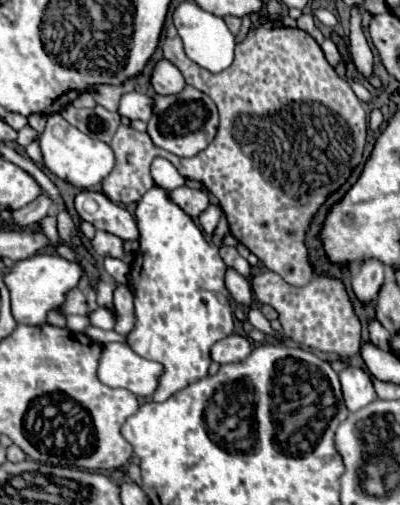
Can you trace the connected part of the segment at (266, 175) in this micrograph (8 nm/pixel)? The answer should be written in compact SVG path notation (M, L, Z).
M251 28L247 36L235 44L235 60L223 72L209 72L187 58L179 36L167 38L162 45L164 57L177 64L185 82L205 92L219 110L219 130L213 142L191 158L179 158L163 148L153 146L147 132L137 132L131 126L119 126L111 148L115 152L115 168L103 180L103 192L117 204L139 202L141 196L151 188L149 166L155 156L167 158L181 176L203 182L211 194L219 200L221 210L229 220L229 230L243 246L255 254L261 264L279 274L293 286L305 286L313 280L313 268L307 262L307 248L303 244L309 220L319 210L319 204L335 192L351 170L363 162L365 134L367 134L367 112L359 98L353 94L349 80L341 78L335 68L325 60L323 50L307 32L299 28Z

